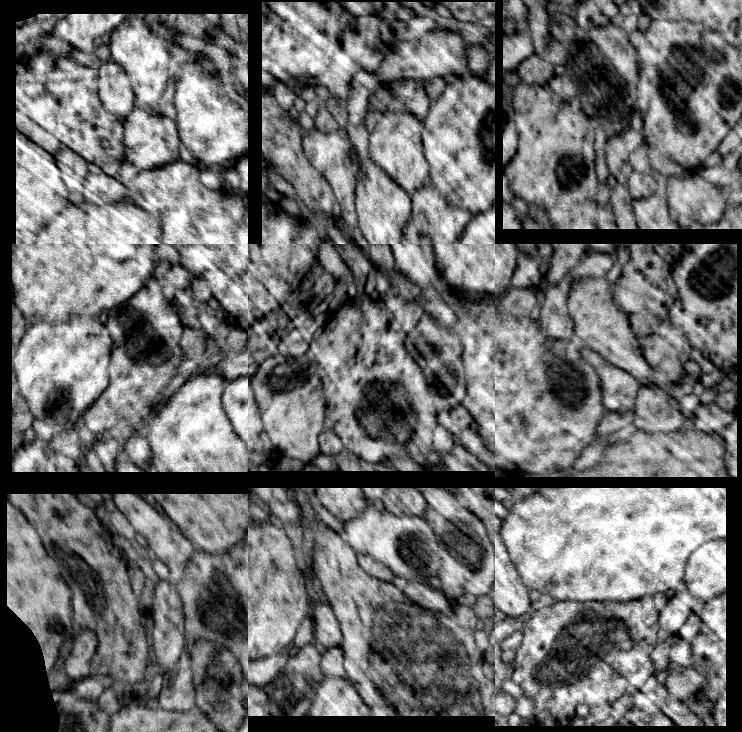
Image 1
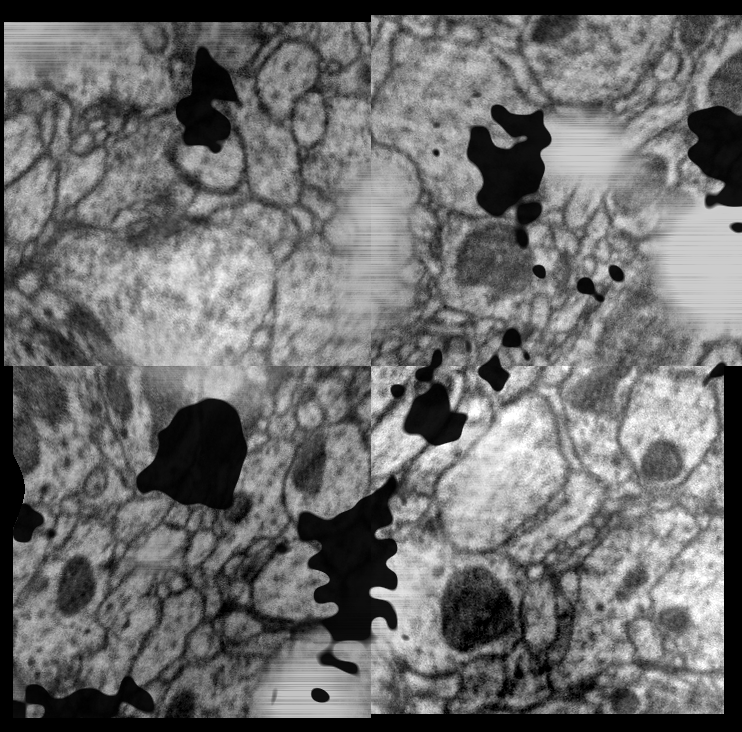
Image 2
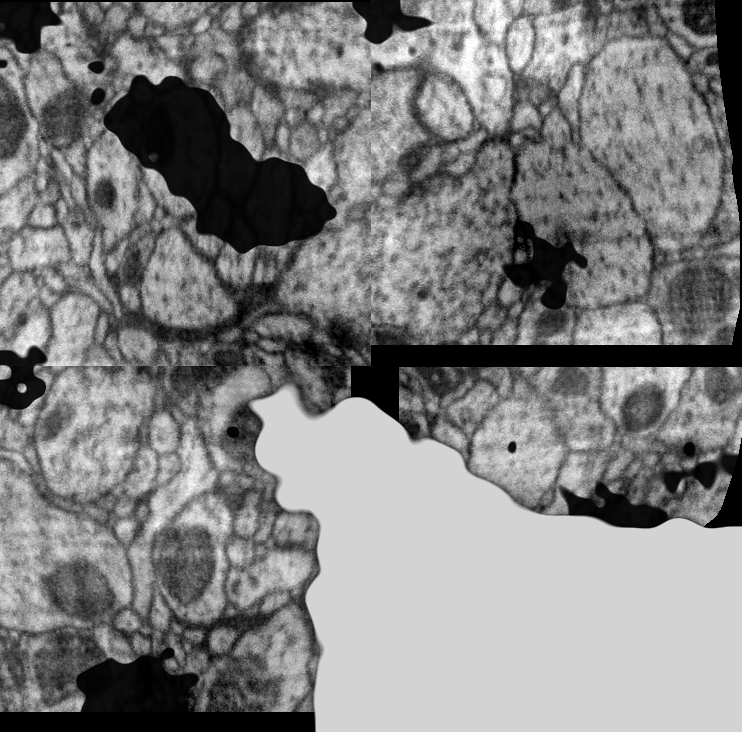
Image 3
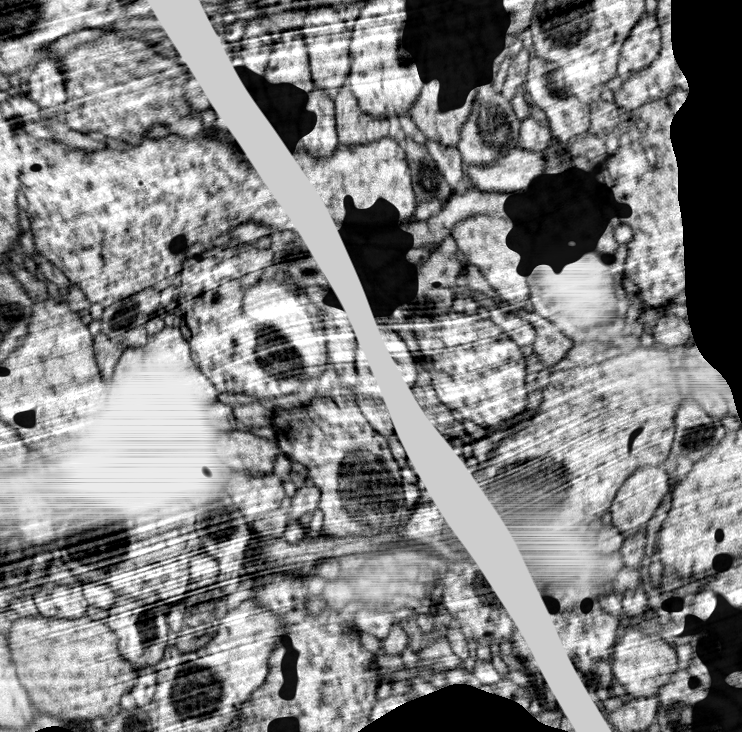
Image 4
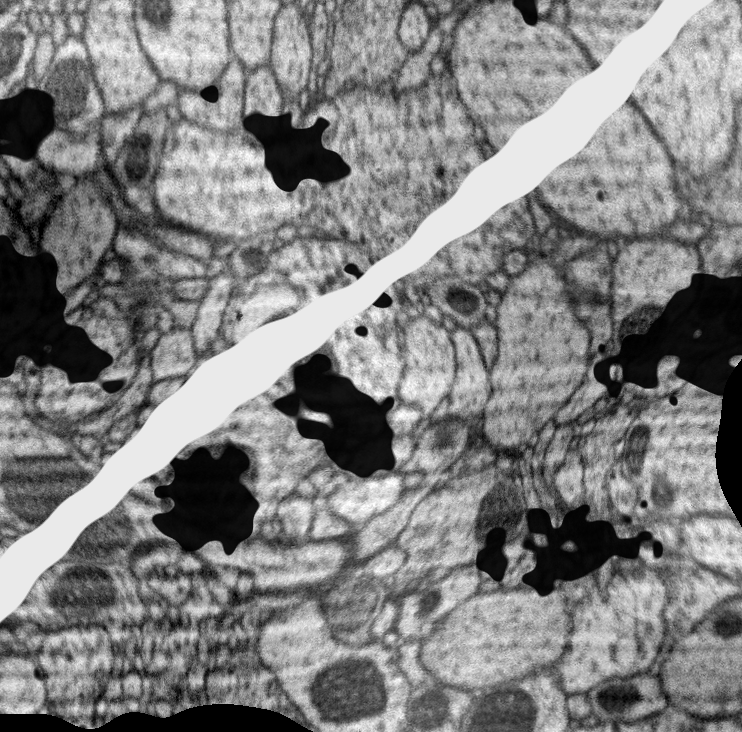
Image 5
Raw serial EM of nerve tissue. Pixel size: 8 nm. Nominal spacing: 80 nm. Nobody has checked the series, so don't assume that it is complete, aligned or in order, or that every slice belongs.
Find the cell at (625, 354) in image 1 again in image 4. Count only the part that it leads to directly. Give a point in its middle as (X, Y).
(500, 248)

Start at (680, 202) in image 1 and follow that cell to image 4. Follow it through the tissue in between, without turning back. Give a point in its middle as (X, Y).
(568, 119)

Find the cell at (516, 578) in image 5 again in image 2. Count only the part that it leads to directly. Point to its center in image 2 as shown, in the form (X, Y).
(525, 686)

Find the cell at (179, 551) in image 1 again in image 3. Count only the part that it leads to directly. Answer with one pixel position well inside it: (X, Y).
(581, 475)

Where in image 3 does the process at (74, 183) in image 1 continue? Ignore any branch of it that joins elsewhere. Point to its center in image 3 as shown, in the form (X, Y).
(567, 100)

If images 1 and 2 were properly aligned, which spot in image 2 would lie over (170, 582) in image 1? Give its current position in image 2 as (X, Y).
(530, 585)

